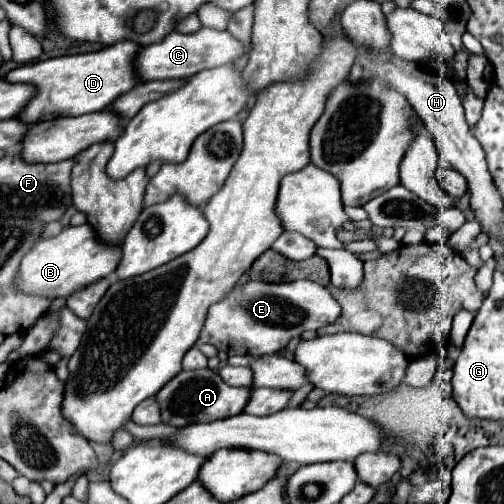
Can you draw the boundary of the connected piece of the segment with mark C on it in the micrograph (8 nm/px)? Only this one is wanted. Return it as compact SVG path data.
M203 27L191 35L173 31L163 41L141 47L141 51L135 59L135 69L143 81L179 79L179 77L191 77L203 69L213 69L213 67L221 67L227 63L235 63L239 57L247 55L249 51L251 51L251 43L247 45L247 43L235 39L229 31L215 31L215 29L207 29L207 27Z

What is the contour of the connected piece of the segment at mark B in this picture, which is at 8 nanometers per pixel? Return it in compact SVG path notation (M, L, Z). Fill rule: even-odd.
M87 223L79 227L69 227L51 239L37 241L25 253L15 277L15 287L25 295L67 299L71 293L111 275L117 269L119 259L121 247L107 249L107 245L99 245L99 241L95 241L95 233L91 233L91 227Z

